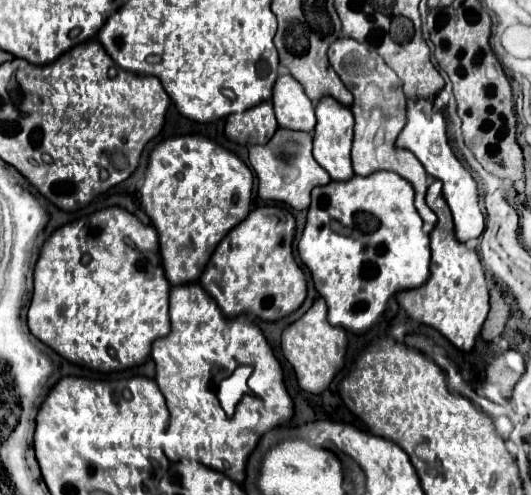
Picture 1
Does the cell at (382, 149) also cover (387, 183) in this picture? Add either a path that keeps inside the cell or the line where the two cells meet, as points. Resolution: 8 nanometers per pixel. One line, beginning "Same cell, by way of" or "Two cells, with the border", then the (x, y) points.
Two cells, with the border (354, 175), (365, 177), (378, 171), (387, 171), (399, 174), (401, 178), (410, 182), (415, 191), (415, 208), (423, 219), (423, 230), (430, 235)

